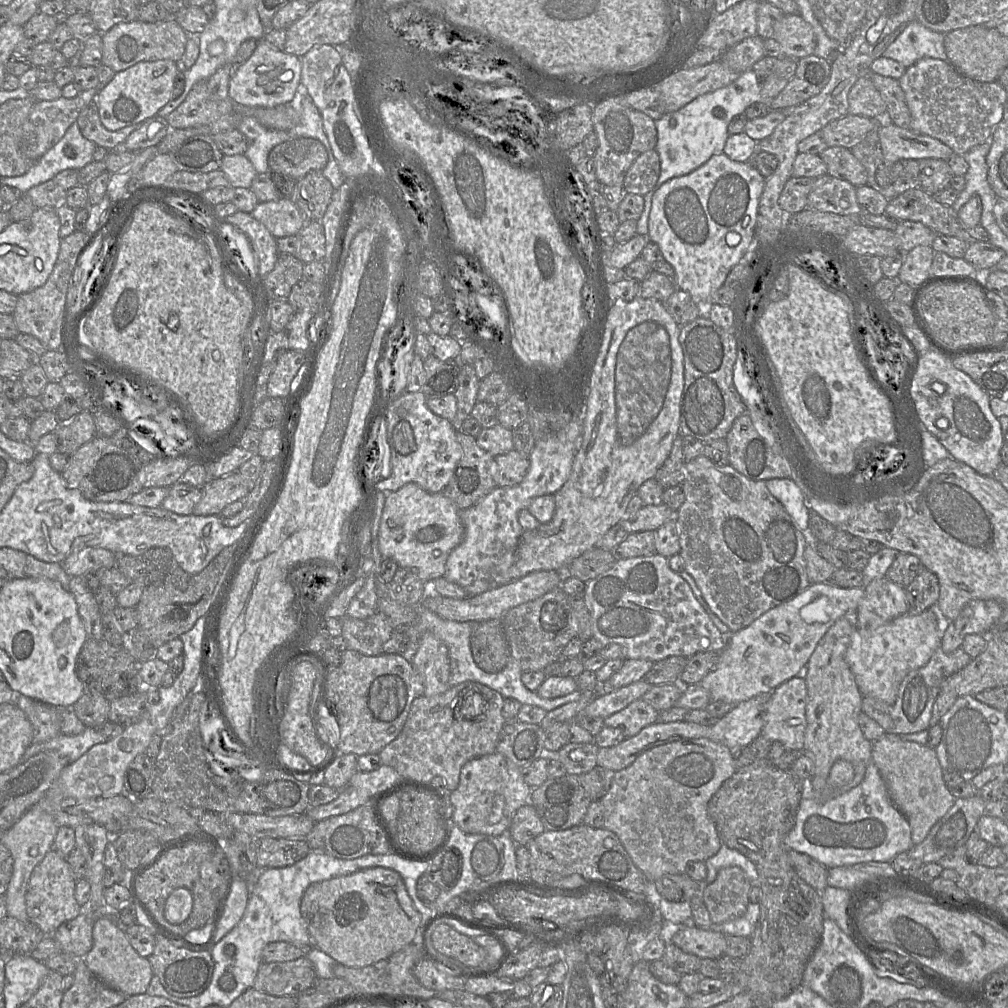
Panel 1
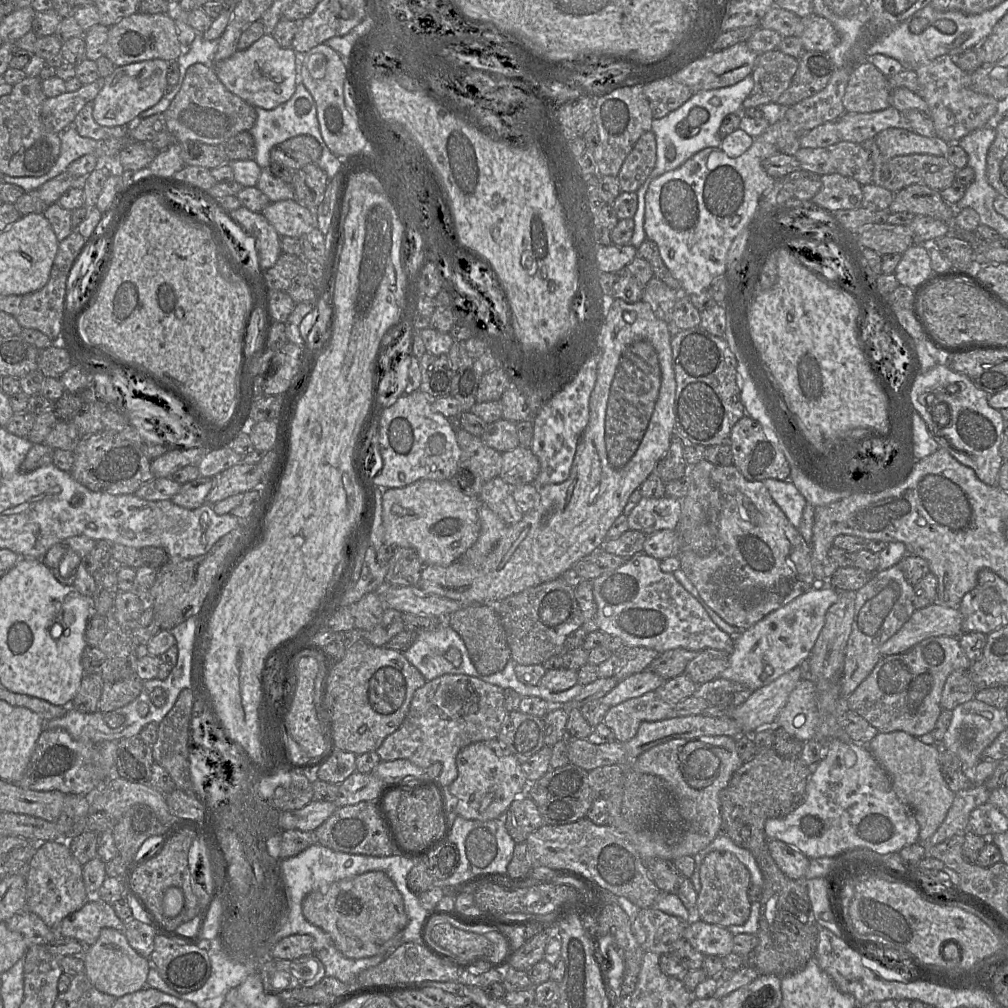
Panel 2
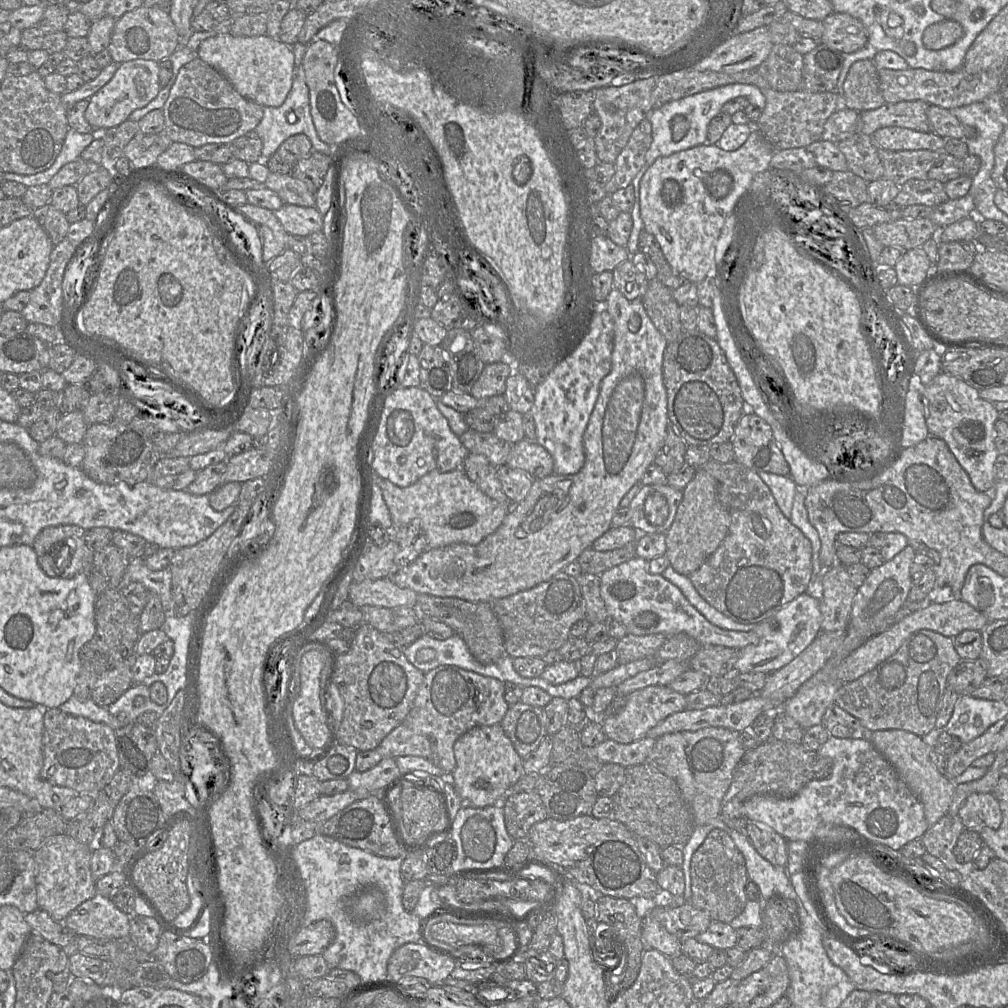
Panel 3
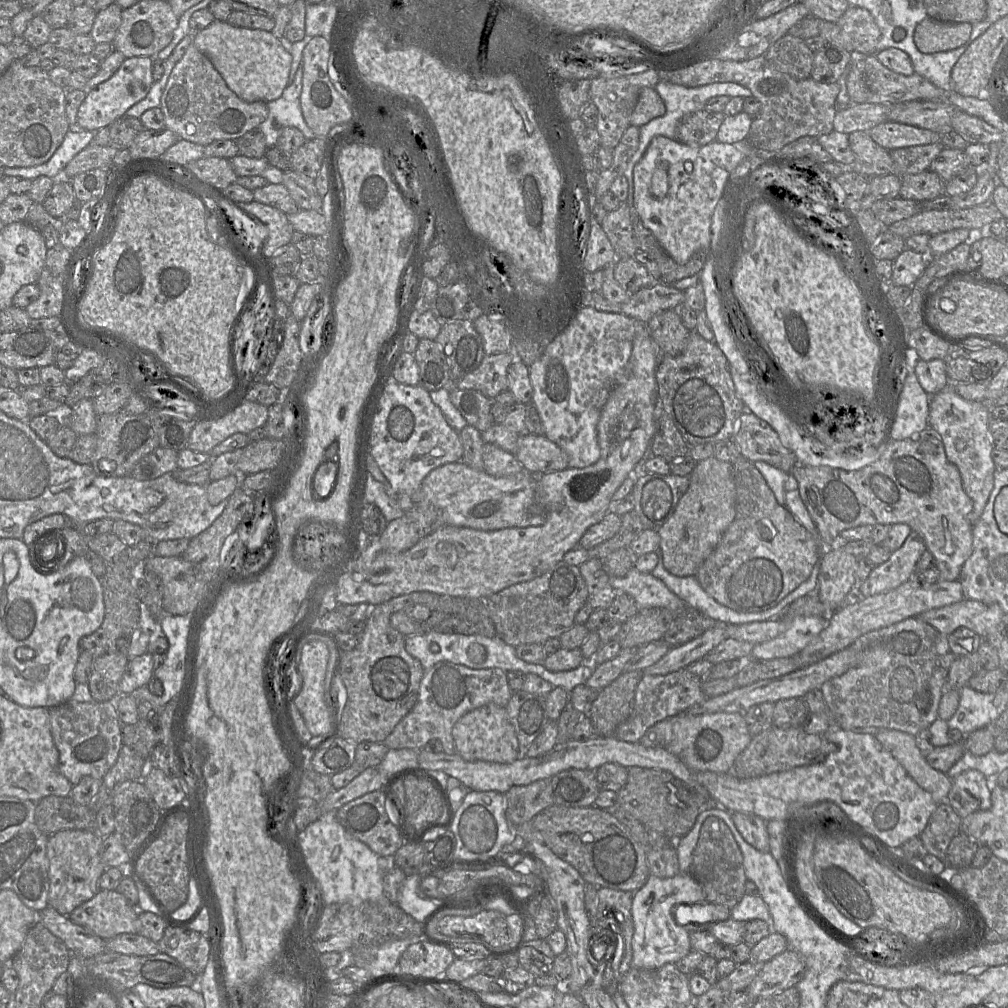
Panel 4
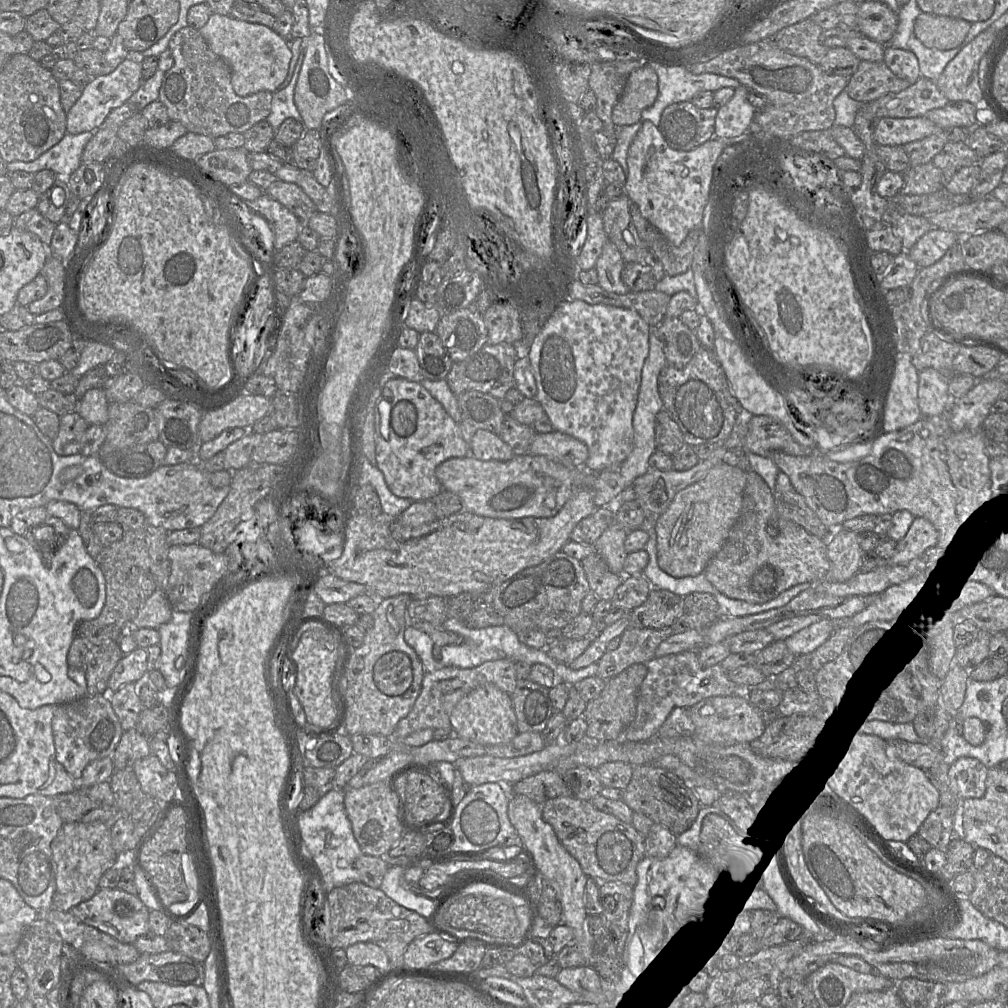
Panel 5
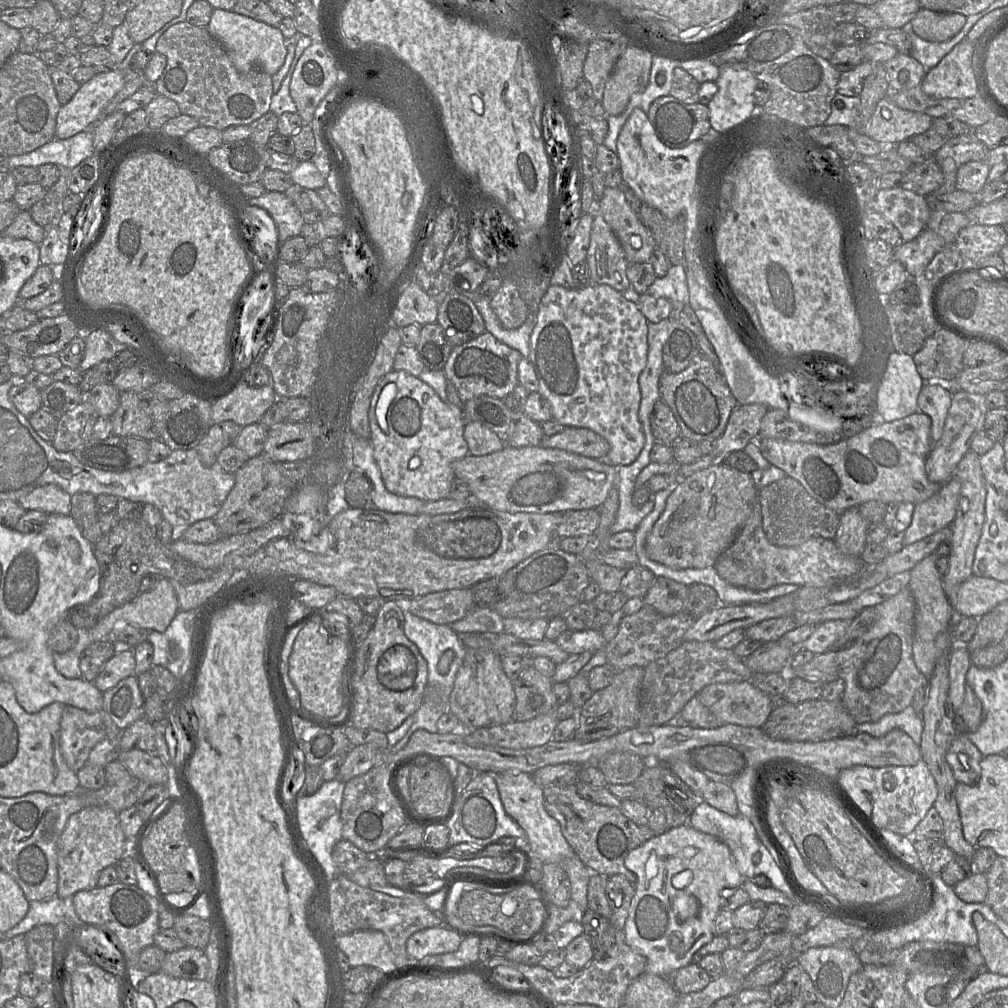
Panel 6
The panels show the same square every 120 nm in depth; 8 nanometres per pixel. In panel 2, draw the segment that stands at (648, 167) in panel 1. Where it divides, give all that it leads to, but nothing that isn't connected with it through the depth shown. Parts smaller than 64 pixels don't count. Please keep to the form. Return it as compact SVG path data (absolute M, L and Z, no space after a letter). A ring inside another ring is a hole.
M653 131L638 139L625 158L618 173L621 192L636 192L648 178L656 164L656 140Z

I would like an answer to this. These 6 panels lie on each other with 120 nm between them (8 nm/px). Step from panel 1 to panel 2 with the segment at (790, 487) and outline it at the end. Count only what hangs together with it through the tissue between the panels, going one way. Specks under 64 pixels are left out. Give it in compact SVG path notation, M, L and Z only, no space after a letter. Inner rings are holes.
M789 477L785 480L769 478L762 482L790 523L798 528L802 520L803 510L807 504L804 496L790 481Z

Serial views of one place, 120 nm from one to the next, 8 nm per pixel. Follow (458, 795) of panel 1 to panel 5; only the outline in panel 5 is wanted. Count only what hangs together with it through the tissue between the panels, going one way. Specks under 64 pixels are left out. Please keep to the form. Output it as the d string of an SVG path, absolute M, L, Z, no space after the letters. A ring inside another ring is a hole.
M492 684L481 685L465 695L451 712L450 723L455 736L485 746L509 743L518 734L511 696Z

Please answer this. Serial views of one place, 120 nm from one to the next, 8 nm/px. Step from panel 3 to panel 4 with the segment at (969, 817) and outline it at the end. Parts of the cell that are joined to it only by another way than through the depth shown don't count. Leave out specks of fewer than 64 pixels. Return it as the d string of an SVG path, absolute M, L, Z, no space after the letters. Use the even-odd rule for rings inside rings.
M969 769L952 779L947 802L963 819L969 814L991 807L991 780L982 772Z

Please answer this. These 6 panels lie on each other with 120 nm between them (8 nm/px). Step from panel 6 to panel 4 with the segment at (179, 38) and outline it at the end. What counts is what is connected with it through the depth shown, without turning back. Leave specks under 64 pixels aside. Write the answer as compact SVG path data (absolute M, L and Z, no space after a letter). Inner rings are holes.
M194 43L173 68L161 96L160 108L165 116L166 128L181 139L202 146L220 139L238 139L258 127L268 116L267 102L241 100Z

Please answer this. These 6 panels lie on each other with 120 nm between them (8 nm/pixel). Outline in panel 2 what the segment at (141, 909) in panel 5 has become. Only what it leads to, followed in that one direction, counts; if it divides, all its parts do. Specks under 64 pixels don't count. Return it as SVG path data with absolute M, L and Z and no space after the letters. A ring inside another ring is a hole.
M90 897L81 909L65 917L53 930L60 936L74 938L90 947L97 941L103 928L123 932L124 922L117 917L112 904Z

